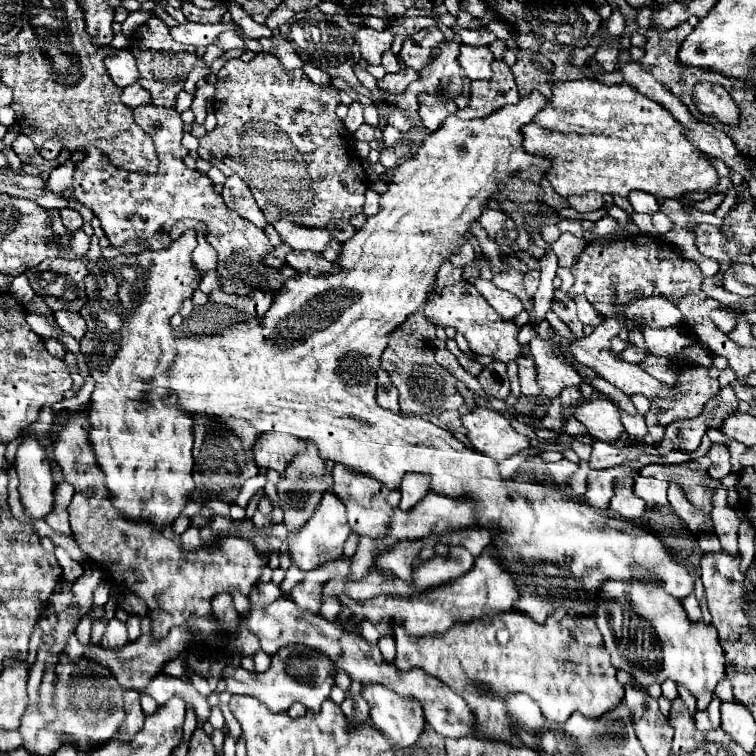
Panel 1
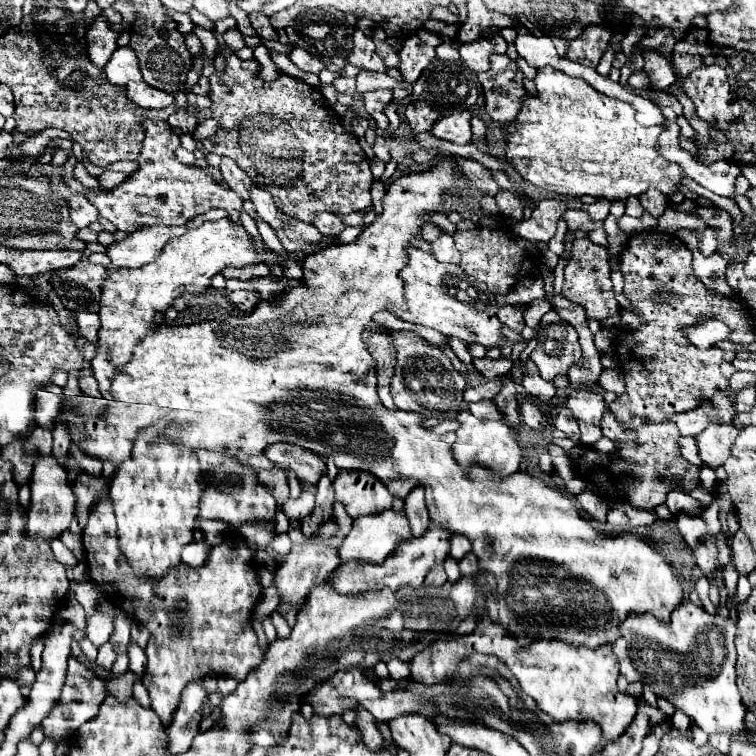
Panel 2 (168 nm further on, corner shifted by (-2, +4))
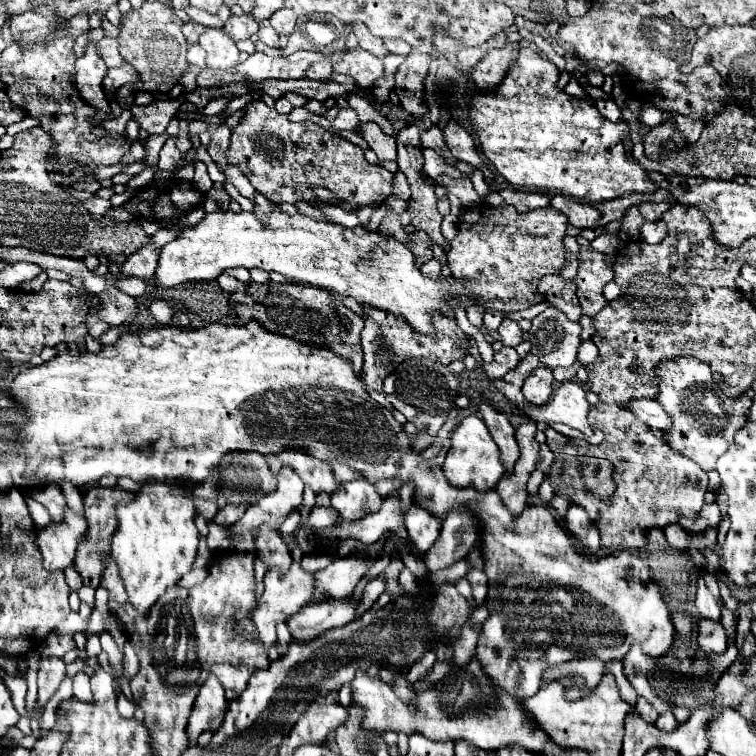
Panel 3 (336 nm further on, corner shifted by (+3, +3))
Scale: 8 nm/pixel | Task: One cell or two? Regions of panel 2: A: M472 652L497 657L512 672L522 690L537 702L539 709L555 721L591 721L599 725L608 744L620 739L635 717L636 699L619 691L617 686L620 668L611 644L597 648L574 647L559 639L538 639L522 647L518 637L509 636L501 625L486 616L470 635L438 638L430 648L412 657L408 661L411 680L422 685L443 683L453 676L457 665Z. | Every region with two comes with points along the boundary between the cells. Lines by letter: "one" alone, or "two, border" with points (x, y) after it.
A: one

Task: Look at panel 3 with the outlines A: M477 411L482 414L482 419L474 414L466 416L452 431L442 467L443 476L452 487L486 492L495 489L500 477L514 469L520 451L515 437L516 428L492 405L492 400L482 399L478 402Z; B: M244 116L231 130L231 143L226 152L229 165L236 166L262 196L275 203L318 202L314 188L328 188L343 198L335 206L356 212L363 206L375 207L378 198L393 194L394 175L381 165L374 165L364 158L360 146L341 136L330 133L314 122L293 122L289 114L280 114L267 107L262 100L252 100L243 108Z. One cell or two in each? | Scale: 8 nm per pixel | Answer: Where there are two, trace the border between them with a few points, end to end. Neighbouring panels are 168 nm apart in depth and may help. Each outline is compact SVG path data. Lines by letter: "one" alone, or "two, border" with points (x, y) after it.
A: two, border (482, 418), (499, 450), (500, 460), (505, 472)
B: one

